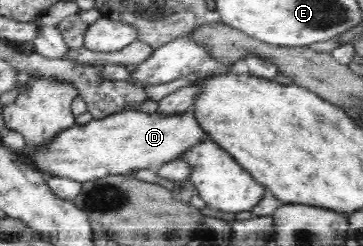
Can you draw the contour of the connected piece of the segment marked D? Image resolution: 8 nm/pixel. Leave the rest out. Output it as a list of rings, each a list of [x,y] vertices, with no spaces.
[[[123,110],[103,119],[92,119],[86,124],[75,124],[69,129],[57,133],[48,142],[41,142],[41,149],[33,151],[29,161],[37,167],[38,171],[47,171],[51,175],[68,177],[75,181],[85,183],[87,180],[101,179],[112,175],[121,174],[129,176],[131,173],[142,169],[151,169],[169,164],[179,160],[182,153],[190,146],[197,145],[198,142],[208,139],[205,131],[202,131],[201,124],[194,119],[193,111],[178,114],[147,114],[137,110]]]

